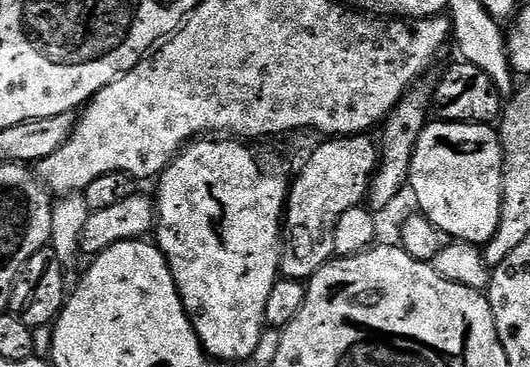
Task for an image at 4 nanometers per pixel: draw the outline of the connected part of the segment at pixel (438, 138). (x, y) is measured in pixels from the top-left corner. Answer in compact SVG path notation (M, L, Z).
M430 122L420 134L416 142L414 157L410 163L409 191L414 191L418 199L421 215L427 216L437 226L439 232L454 240L466 240L469 244L485 246L496 234L496 226L500 226L500 210L502 209L502 137L491 125L488 124L451 124L449 122Z

